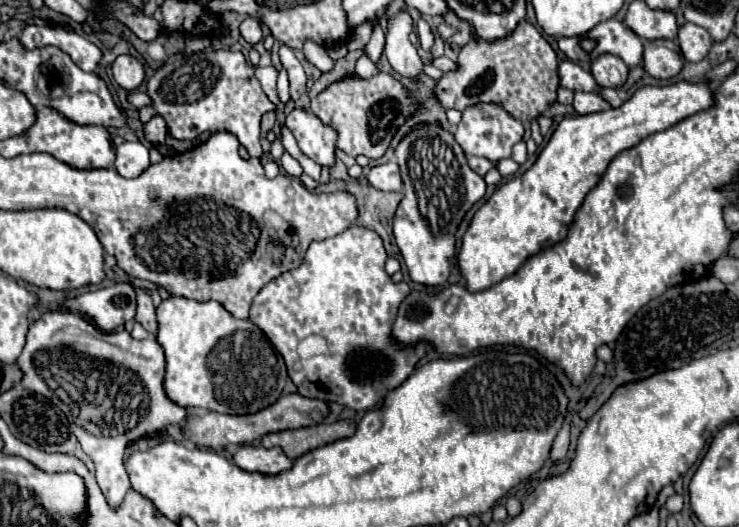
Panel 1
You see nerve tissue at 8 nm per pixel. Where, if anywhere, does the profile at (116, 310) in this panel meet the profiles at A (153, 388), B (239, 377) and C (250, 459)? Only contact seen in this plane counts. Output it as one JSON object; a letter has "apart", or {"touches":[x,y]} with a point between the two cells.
{"A":{"touches":[91,320]},"B":"apart","C":"apart"}

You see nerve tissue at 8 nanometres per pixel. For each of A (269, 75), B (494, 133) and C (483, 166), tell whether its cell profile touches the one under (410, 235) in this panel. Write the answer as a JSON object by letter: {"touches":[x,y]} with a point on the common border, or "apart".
{"A":"apart","B":{"touches":[460,146]},"C":{"touches":[473,170]}}

